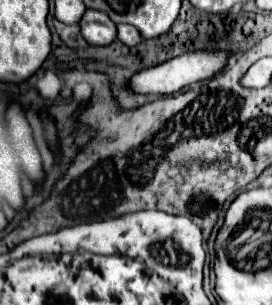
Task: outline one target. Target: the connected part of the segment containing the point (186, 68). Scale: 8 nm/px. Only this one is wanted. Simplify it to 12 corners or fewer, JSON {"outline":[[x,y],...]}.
{"outline":[[191,52],[131,78],[139,94],[173,94],[213,78],[229,52]]}

